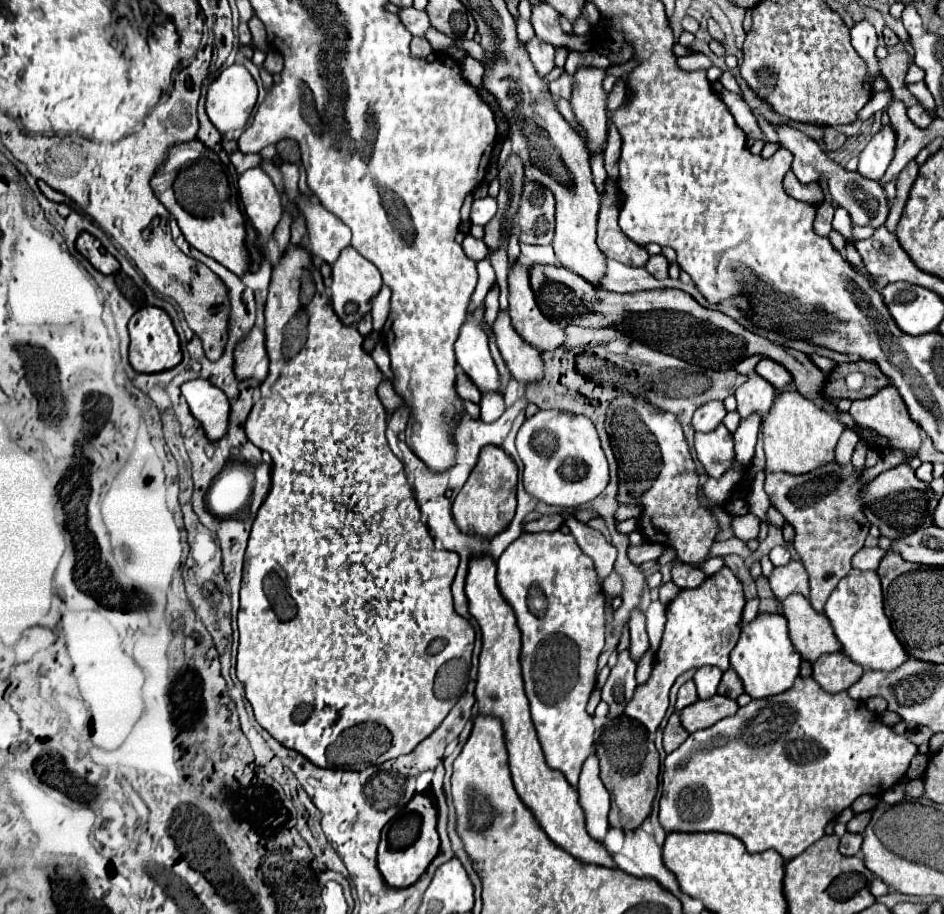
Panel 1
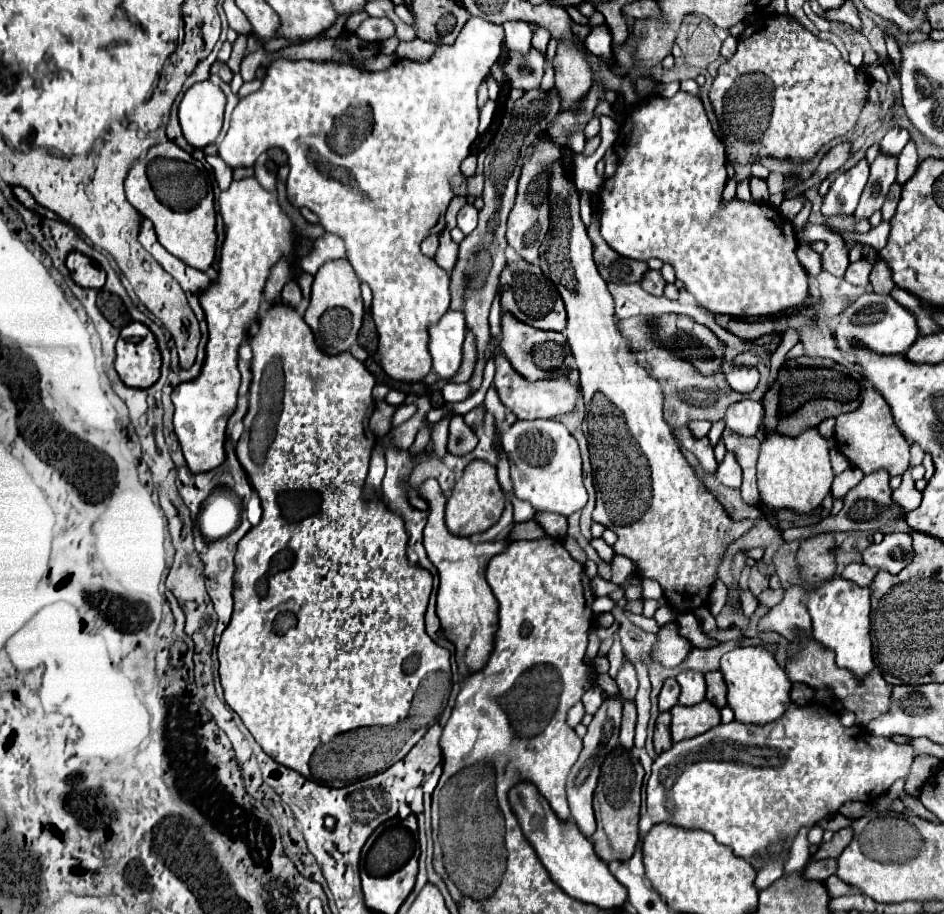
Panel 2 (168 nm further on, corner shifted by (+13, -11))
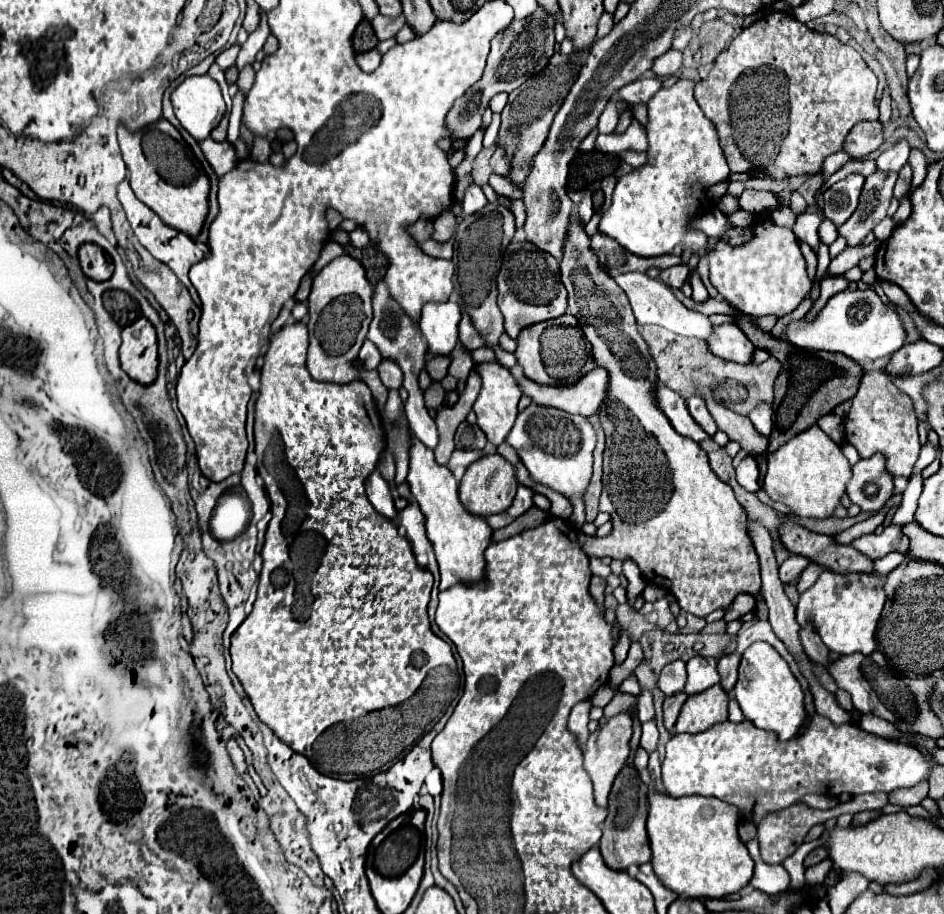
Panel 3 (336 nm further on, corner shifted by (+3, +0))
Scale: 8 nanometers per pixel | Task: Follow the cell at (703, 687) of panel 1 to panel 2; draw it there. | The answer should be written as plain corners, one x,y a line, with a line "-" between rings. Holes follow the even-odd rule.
684,670
676,676
682,692
680,692
680,698
678,702
684,704
684,706
694,706
698,702
704,700
704,694
706,694
706,682
704,682
704,674
698,672
698,670

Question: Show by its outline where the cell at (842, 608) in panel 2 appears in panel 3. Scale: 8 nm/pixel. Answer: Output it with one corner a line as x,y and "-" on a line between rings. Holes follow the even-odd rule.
826,569
820,573
816,583
800,595
800,603
796,605
796,619
800,625
810,619
824,645
834,653
870,655
878,647
874,635
884,601
884,581
876,573
834,573

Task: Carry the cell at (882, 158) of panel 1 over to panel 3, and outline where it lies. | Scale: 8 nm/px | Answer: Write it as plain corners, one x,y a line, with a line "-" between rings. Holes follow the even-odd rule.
852,173
824,191
824,217
834,225
842,225
858,207
858,197
864,185
864,175

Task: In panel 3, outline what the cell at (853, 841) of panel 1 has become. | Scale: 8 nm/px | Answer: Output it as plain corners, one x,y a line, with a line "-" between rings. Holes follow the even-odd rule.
824,859
824,861
808,867
806,869
806,883
810,883
810,885
822,883
826,879
826,875
828,875
830,869
832,869
832,861
830,859

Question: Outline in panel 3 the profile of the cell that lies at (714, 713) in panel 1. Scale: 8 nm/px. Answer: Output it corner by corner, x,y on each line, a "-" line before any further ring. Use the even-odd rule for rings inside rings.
712,685
710,689
692,695
686,699
680,717
676,721
676,733
700,733
714,723
722,723
728,719
728,693
722,691
720,685

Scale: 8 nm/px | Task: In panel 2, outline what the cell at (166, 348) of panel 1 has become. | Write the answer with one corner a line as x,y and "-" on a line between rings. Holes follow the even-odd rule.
140,322
120,330
116,342
116,372
130,388
150,388
160,376
160,352
154,334

